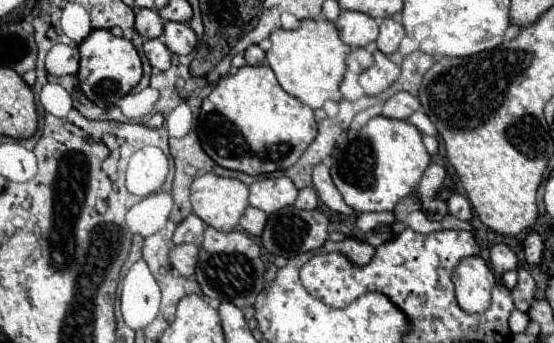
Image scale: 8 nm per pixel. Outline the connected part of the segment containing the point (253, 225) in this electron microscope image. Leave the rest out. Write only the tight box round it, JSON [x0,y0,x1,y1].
[240,206,266,236]

